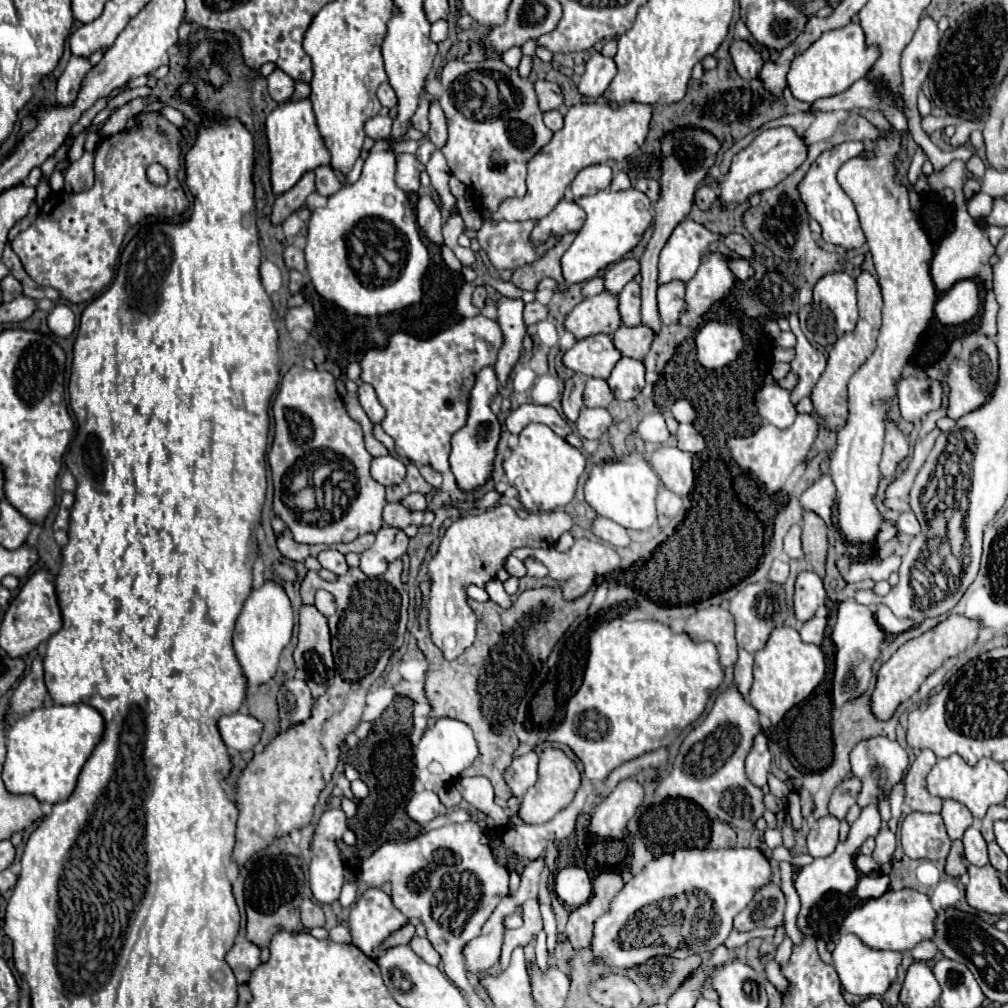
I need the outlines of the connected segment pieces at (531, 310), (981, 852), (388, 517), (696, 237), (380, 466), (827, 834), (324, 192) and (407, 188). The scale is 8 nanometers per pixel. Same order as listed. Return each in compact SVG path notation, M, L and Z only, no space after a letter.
M530 302L524 308L524 322L526 324L536 324L536 322L544 320L546 316L548 316L548 308L540 302Z
M970 826L964 832L964 856L970 864L974 866L986 866L988 864L988 852L986 852L986 842L976 826Z
M400 502L387 503L384 508L384 522L390 526L398 526L398 528L406 528L411 525L412 513L406 509Z
M694 220L680 222L676 226L676 232L672 232L668 244L660 252L658 284L668 284L672 280L692 280L700 266L702 254L716 238L716 234L708 232L702 224Z
M382 456L372 460L372 478L378 480L382 486L400 484L406 476L406 466L396 456Z
M834 816L818 820L818 826L808 834L808 854L814 858L830 856L838 844L838 826L840 822Z
M318 166L314 172L316 172L316 192L320 196L332 196L342 188L342 184L338 182L336 174L332 172L332 168Z
M398 154L396 156L396 184L406 194L418 192L422 170L424 170L424 164L420 164L414 154Z

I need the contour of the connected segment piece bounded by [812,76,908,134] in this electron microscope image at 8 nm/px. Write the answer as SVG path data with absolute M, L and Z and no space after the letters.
M862 76L848 90L836 96L816 100L812 112L848 112L856 108L878 110L898 132L908 132L908 116L902 94L894 94L884 80L872 80L870 76Z

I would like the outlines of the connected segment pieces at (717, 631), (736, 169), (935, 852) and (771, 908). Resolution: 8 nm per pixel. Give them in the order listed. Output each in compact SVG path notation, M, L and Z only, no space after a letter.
M720 606L698 610L688 618L684 632L694 642L712 642L720 654L720 666L734 666L738 660L738 646L734 640L734 624L728 610Z
M792 128L764 130L760 136L754 138L754 142L746 150L738 152L732 158L728 174L718 184L718 188L720 188L720 194L718 194L720 204L726 206L726 208L738 206L746 198L750 198L752 194L764 192L768 188L774 188L780 180L790 176L804 162L804 156L806 156L806 146L804 146L802 138Z
M910 812L900 826L902 850L912 860L946 860L950 850L950 838L944 832L940 814Z
M776 884L762 886L750 904L734 918L734 926L740 932L746 932L748 928L780 928L784 926L784 892Z

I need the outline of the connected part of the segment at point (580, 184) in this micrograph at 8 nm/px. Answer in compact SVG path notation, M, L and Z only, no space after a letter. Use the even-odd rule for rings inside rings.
M592 164L582 168L576 178L570 184L570 190L576 198L596 194L604 188L608 188L612 182L612 168L610 164Z

